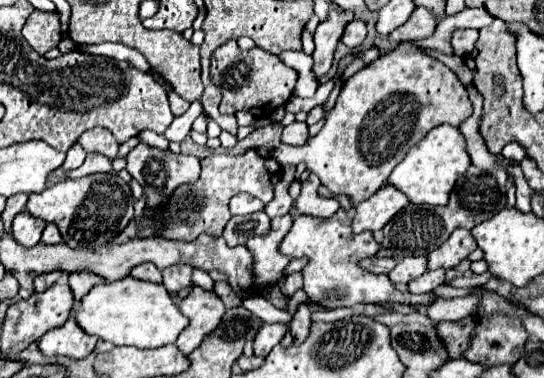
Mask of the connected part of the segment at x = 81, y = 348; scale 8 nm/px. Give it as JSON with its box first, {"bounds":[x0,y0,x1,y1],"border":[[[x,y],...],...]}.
{"bounds":[39,318,97,360],"border":[[[69,318],[61,328],[47,332],[39,340],[39,350],[45,356],[69,356],[73,360],[83,360],[93,352],[97,344],[95,336],[85,336],[77,324],[73,324],[73,318]]]}

